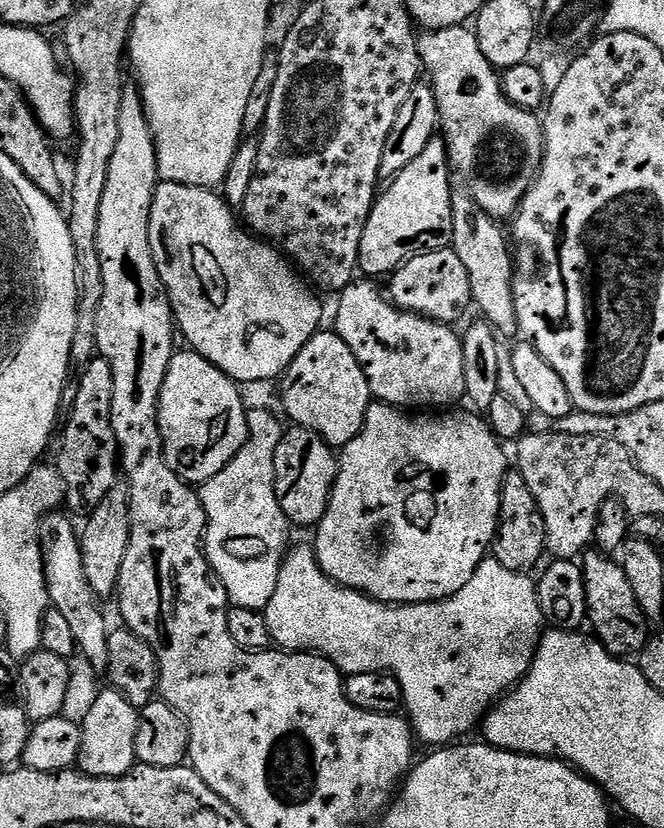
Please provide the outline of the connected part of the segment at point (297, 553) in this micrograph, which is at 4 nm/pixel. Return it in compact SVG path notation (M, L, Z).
M300 544L295 548L296 545L285 555L284 565L280 567L280 573L278 574L278 582L274 586L274 598L270 598L270 602L262 609L266 622L270 626L273 645L293 652L310 652L327 656L340 669L341 673L348 676L366 674L367 672L391 672L398 678L398 682L404 691L404 708L410 717L411 727L414 729L415 735L419 739L421 736L426 743L436 744L432 746L448 746L464 738L459 738L459 736L466 735L475 724L477 727L488 715L493 705L507 696L530 670L532 660L536 657L536 650L540 646L542 625L545 623L543 614L540 612L537 581L535 579L531 580L533 578L531 575L511 572L506 570L506 566L499 564L495 558L486 558L480 563L478 570L470 578L470 582L466 582L466 586L462 586L462 590L458 590L444 600L433 600L430 604L384 604L380 600L372 600L363 592L355 592L352 588L343 588L341 584L334 583L321 570L320 564L316 561L315 547L308 545L307 548L306 545Z

